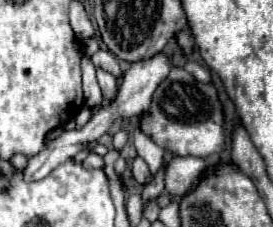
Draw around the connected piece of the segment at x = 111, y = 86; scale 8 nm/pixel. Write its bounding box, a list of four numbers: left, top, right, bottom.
[97,68,117,100]

